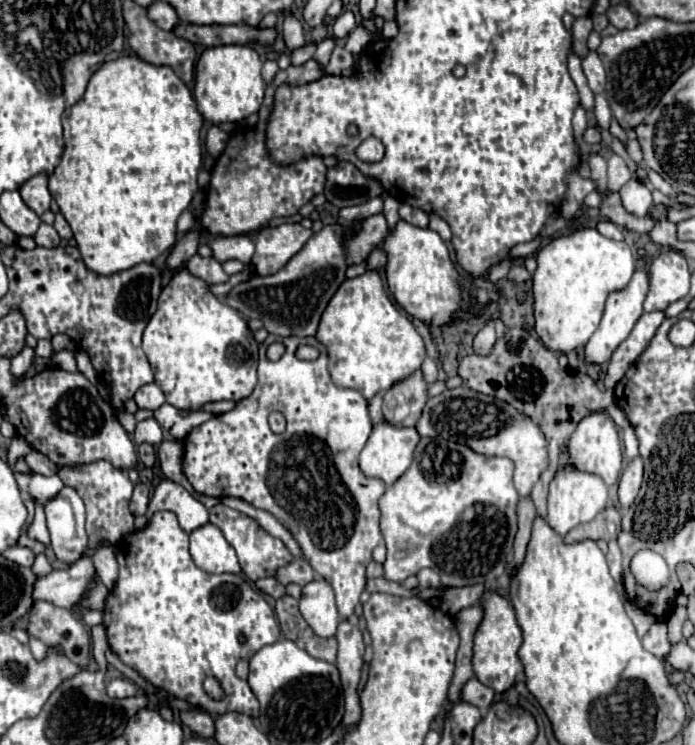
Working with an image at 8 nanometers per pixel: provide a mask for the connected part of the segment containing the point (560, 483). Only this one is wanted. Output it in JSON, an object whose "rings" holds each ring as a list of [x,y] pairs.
{"rings":[[[567,465],[551,481],[547,503],[549,503],[549,517],[547,517],[549,527],[557,535],[565,537],[571,529],[575,529],[581,523],[591,521],[601,509],[605,509],[605,505],[607,505],[607,487],[605,487],[605,483],[597,475],[581,473],[581,471],[575,471],[573,467]]]}

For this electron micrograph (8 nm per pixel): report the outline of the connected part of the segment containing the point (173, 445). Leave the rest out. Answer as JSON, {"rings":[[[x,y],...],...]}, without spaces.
{"rings":[[[163,441],[163,443],[159,445],[159,449],[157,449],[157,457],[159,457],[159,461],[161,461],[161,469],[163,469],[163,473],[165,473],[167,479],[171,479],[171,481],[183,485],[193,497],[197,497],[197,501],[203,501],[203,503],[207,501],[207,497],[203,497],[203,495],[199,495],[199,493],[193,491],[193,487],[187,483],[187,479],[185,479],[185,475],[183,475],[183,471],[181,471],[183,447],[181,447],[179,441]]]}

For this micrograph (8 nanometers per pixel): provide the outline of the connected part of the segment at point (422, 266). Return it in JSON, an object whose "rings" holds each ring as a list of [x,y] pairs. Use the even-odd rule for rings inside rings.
{"rings":[[[403,219],[395,225],[393,231],[383,241],[383,251],[387,253],[385,275],[389,291],[395,301],[413,317],[431,325],[449,325],[451,313],[459,307],[459,287],[457,271],[453,269],[449,249],[437,231],[421,229]]]}

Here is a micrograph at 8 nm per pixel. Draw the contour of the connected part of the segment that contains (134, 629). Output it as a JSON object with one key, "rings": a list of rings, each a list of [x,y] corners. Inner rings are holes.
{"rings":[[[169,511],[153,513],[143,529],[125,535],[115,545],[115,555],[119,563],[119,577],[107,597],[103,611],[103,623],[113,653],[117,653],[125,665],[147,677],[155,687],[165,689],[171,697],[183,699],[189,705],[205,709],[211,717],[229,711],[259,717],[259,701],[253,695],[249,683],[235,675],[235,665],[239,659],[247,659],[261,647],[281,639],[275,611],[269,607],[263,595],[255,591],[241,575],[209,575],[207,571],[199,569],[189,555],[189,535],[179,527],[177,517]],[[209,675],[223,683],[223,701],[213,701],[203,691],[203,681]]]}

